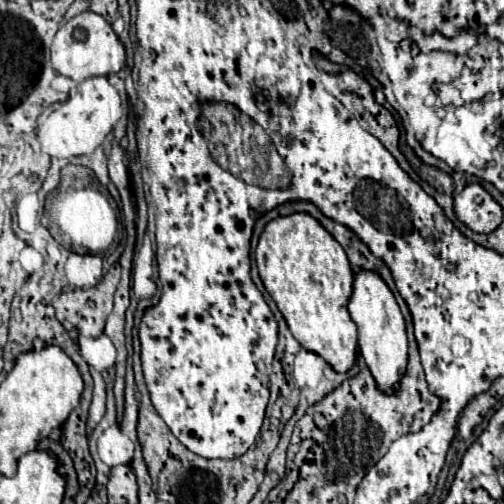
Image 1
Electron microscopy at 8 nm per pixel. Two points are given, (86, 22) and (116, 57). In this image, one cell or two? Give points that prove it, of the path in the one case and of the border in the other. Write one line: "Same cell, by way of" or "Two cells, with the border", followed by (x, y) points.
Same cell, by way of (116, 56)

